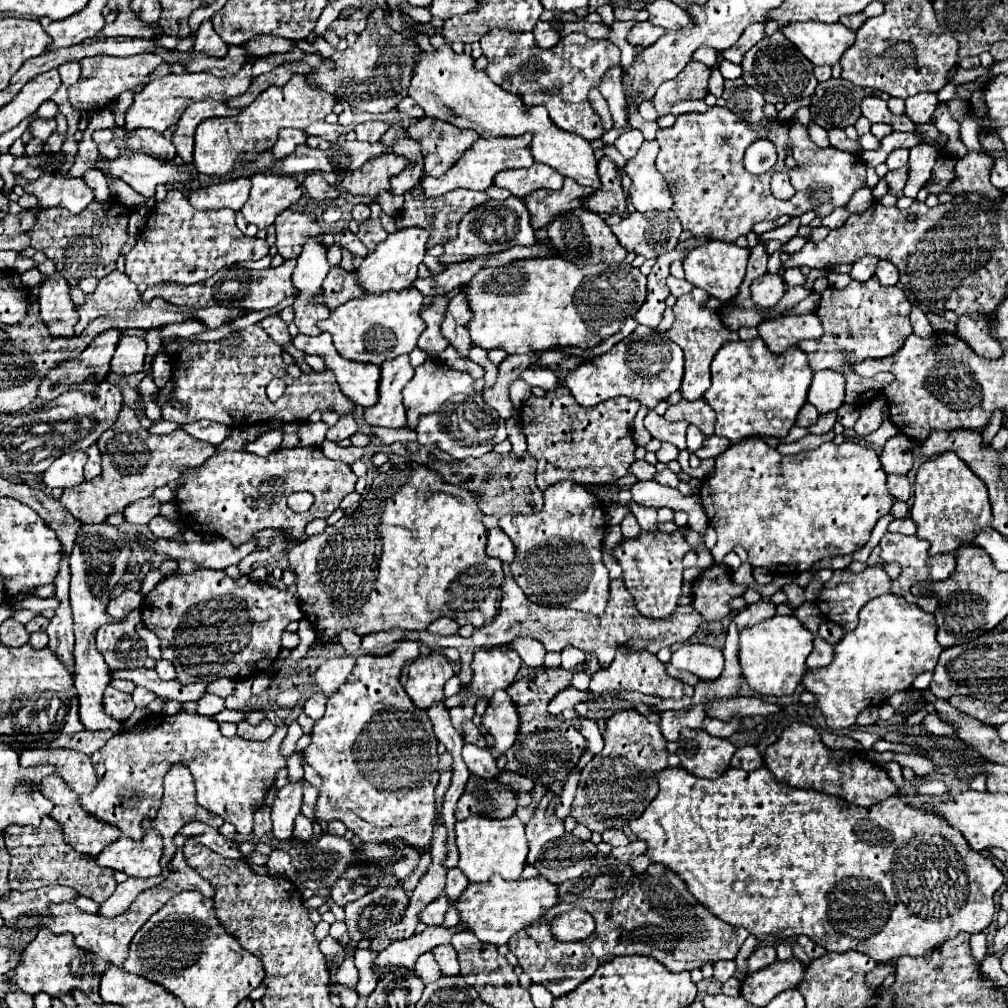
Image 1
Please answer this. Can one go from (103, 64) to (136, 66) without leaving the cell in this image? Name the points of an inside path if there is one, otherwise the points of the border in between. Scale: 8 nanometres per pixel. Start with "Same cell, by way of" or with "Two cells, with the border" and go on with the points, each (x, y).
Same cell, by way of (119, 64)

